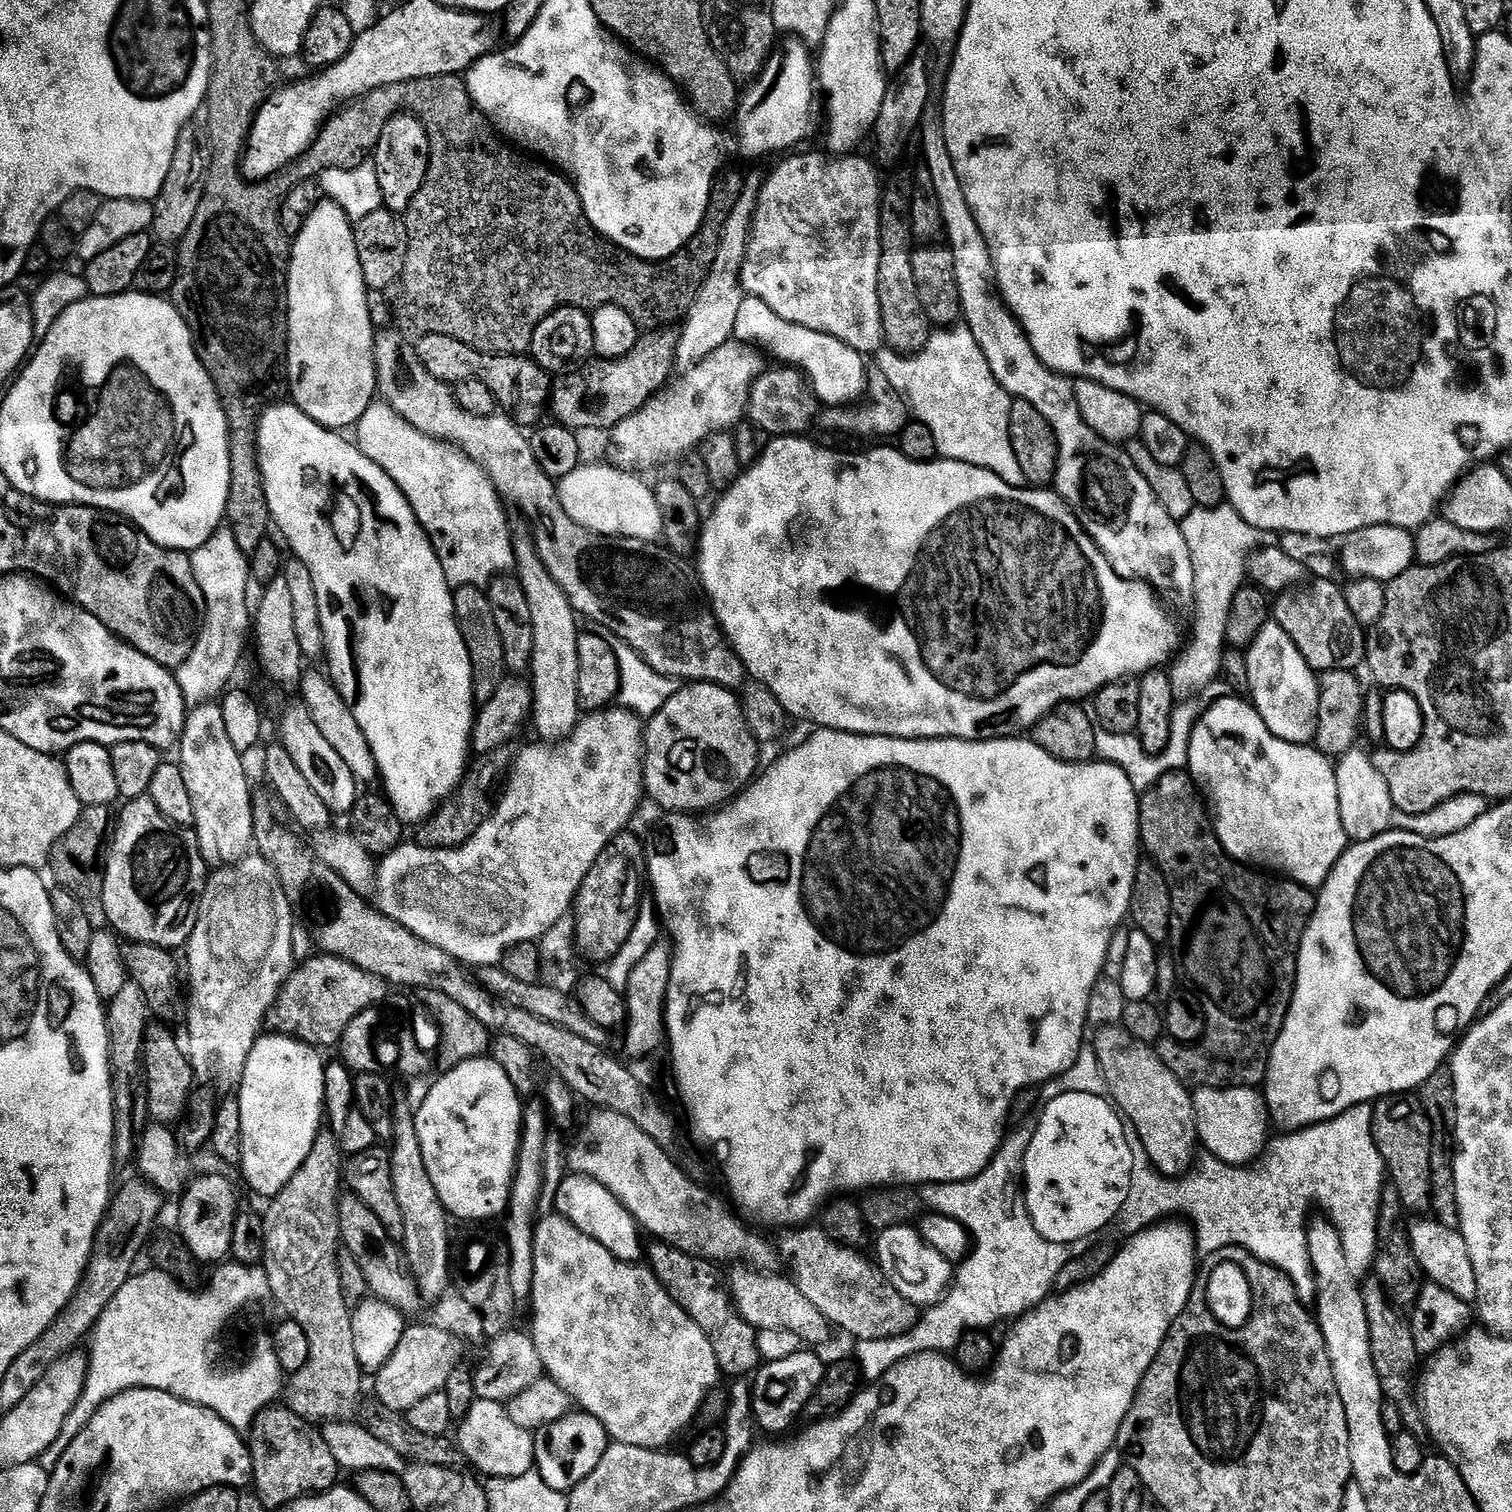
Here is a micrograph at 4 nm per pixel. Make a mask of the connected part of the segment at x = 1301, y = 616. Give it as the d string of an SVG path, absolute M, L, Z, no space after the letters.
M1316 580L1309 588L1297 586L1289 591L1281 592L1275 597L1276 616L1275 623L1286 630L1286 634L1298 646L1302 658L1311 666L1313 672L1323 674L1331 672L1333 668L1343 665L1347 656L1352 656L1356 652L1356 647L1362 644L1362 628L1356 623L1354 614L1350 614L1350 606L1346 606L1343 587L1332 580Z

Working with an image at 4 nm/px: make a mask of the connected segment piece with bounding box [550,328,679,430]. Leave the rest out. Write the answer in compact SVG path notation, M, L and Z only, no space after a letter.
M656 328L646 335L639 335L621 356L613 358L592 358L589 364L581 366L577 372L569 371L561 375L560 380L550 388L550 412L553 412L555 423L564 425L565 428L581 430L580 428L603 428L609 430L632 416L638 409L650 400L673 375L672 368L676 366L676 354L679 331L674 328Z

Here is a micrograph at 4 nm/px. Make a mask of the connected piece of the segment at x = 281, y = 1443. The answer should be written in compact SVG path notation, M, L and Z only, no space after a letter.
M287 1408L274 1409L260 1409L253 1417L252 1429L249 1429L250 1432L247 1431L244 1437L245 1443L248 1445L248 1453L251 1454L251 1485L254 1486L259 1502L264 1507L277 1511L307 1495L327 1492L335 1487L338 1482L336 1476L340 1474L340 1470L327 1446L321 1441L319 1431L309 1421Z

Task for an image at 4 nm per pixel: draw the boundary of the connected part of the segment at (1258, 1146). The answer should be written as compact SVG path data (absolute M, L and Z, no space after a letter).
M1248 1086L1197 1087L1192 1096L1192 1116L1196 1119L1196 1132L1200 1135L1202 1148L1218 1157L1223 1164L1247 1165L1256 1155L1263 1153L1269 1143L1269 1119L1266 1117L1266 1104L1263 1099L1248 1089Z

